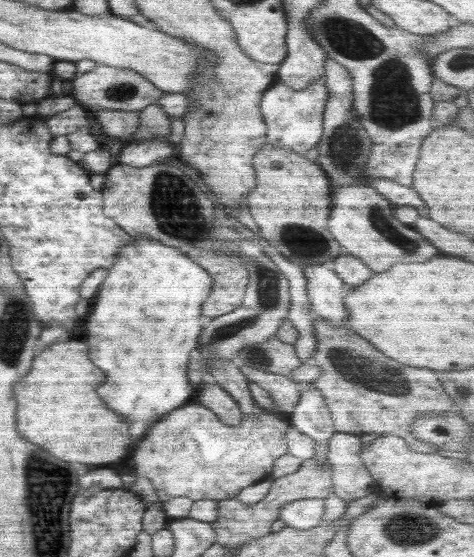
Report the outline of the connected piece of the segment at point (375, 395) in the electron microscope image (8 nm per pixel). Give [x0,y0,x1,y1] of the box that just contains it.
[311,311,453,453]

